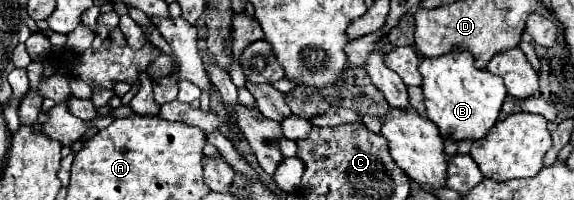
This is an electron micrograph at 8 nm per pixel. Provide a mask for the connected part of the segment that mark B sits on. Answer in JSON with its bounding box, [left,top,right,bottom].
[419,51,507,141]

